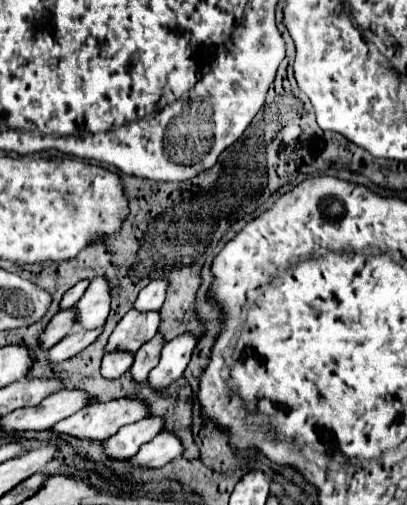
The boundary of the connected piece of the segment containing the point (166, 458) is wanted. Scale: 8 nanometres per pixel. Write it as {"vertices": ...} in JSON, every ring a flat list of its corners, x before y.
{"vertices":[[161,431,155,439,145,443,137,451,137,455,131,457,131,463,143,465,143,467,163,467,173,459,181,457,183,453,185,453,183,441,171,431]]}

